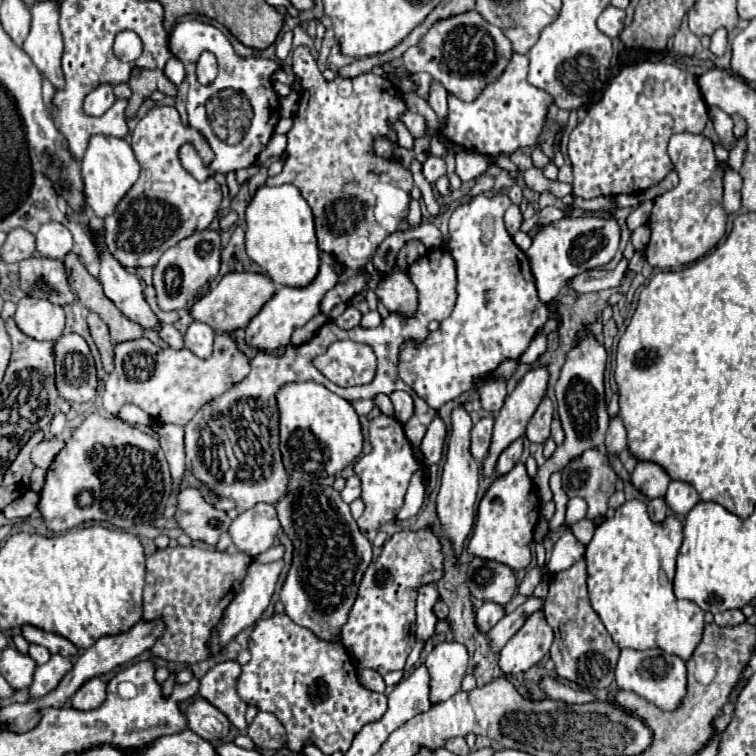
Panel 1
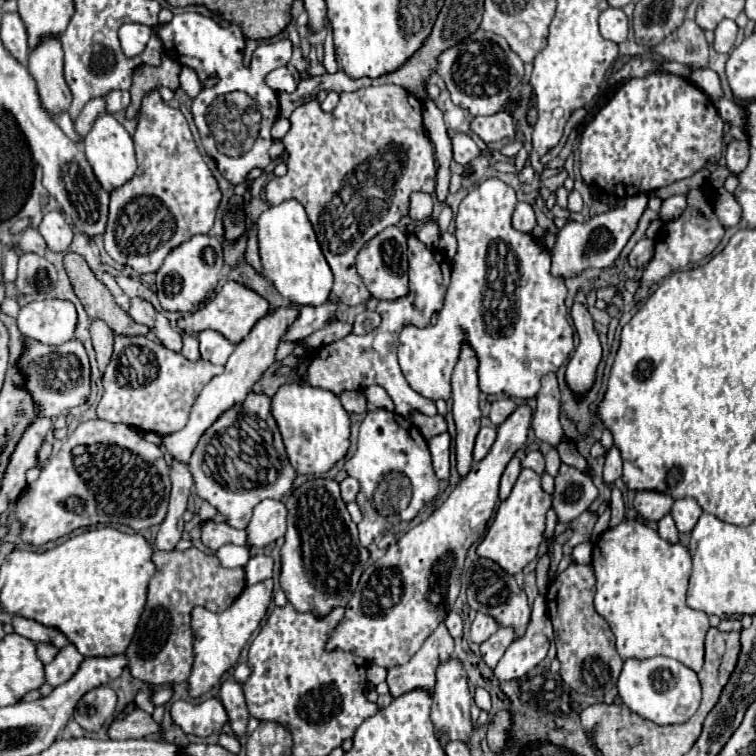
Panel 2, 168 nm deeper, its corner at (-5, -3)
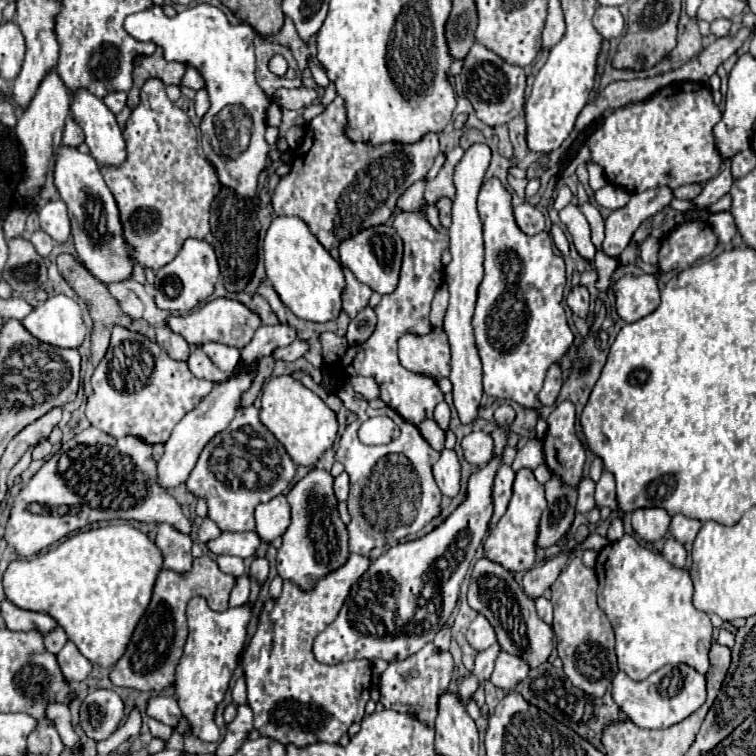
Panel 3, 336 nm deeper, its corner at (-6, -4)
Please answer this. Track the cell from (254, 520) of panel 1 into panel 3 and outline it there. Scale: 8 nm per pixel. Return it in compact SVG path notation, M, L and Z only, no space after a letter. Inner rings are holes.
M280 494L266 504L256 506L256 534L264 542L272 542L282 536L290 526L290 506L286 496Z

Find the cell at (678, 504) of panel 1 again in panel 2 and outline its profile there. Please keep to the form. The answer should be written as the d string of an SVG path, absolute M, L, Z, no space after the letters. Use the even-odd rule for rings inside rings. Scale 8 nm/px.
M687 497L687 499L679 499L673 503L673 509L671 509L671 517L673 521L677 523L677 529L681 533L691 533L697 519L701 517L701 507L697 505L695 499Z

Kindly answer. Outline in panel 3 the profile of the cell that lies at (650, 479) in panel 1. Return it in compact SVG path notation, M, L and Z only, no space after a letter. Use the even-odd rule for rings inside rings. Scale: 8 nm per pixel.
M638 508L632 512L632 528L646 542L660 540L670 526L670 514L664 508Z

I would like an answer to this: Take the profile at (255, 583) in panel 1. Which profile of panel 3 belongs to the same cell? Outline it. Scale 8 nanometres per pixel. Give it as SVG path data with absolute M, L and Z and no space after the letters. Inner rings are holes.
M192 598L188 602L186 614L188 614L188 640L176 672L178 704L184 716L190 720L192 736L204 742L218 742L220 730L212 718L216 706L224 700L240 652L246 646L248 622L252 620L252 604L228 608L226 612L212 612L204 598Z

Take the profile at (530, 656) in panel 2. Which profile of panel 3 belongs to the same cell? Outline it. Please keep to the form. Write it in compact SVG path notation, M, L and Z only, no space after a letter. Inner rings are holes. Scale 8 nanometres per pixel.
M500 652L496 658L496 668L492 672L490 682L502 690L512 690L520 680L524 680L530 672L530 666L520 658L508 652Z

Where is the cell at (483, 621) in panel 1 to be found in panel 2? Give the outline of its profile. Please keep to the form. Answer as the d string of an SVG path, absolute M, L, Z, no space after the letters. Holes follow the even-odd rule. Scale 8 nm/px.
M477 613L477 617L473 619L471 623L471 641L481 645L483 641L487 641L495 631L499 629L497 621L489 615L483 615L483 613Z

